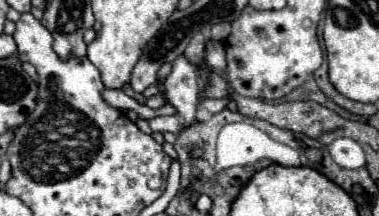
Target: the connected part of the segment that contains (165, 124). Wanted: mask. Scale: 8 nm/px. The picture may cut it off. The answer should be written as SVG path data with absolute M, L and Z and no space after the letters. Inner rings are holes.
M170 115L170 117L154 117L150 121L150 127L152 127L152 131L160 131L160 133L170 131L174 135L178 135L182 131L182 125L180 125L180 121L178 121L176 115Z

